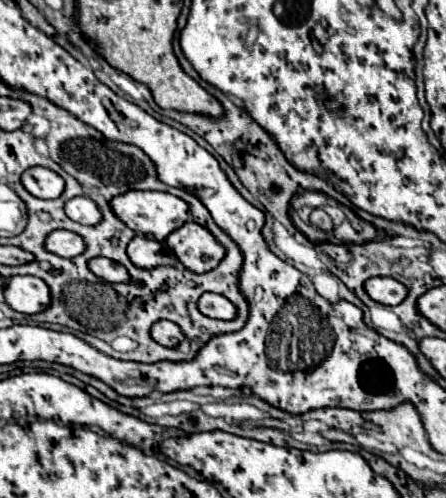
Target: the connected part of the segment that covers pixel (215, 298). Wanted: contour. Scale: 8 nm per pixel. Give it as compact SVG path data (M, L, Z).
M203 293L199 297L199 311L207 317L213 317L213 319L235 319L237 315L237 309L235 305L225 299L223 295L217 295L217 293Z

